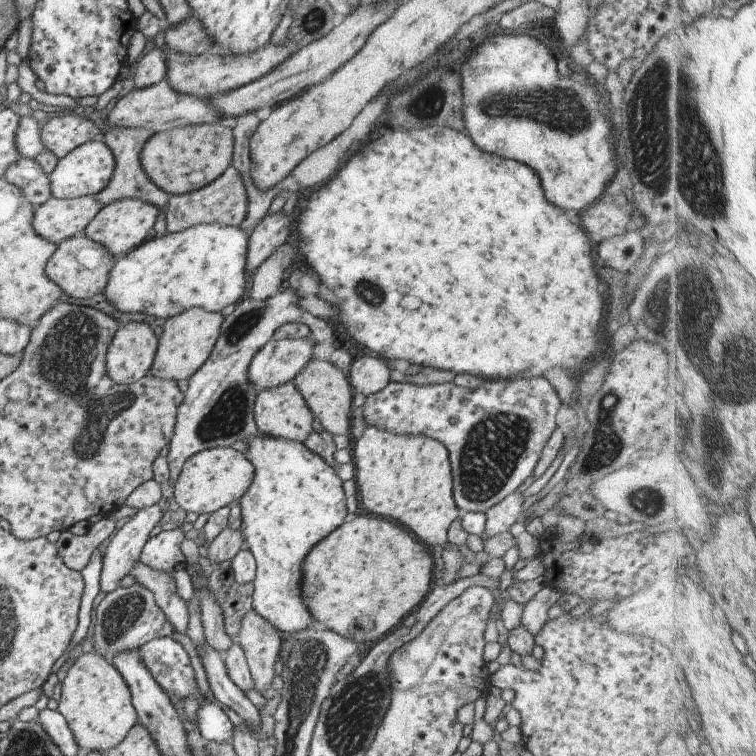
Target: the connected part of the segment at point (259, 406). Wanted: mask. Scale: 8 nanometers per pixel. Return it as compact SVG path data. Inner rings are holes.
M293 381L281 384L280 386L261 390L257 393L254 404L254 420L258 427L259 434L280 437L303 443L307 436L313 431L312 423L314 416L302 394L298 392Z

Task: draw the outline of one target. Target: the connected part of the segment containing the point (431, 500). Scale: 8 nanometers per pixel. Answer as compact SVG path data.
M367 426L356 441L352 455L356 490L362 497L362 506L370 514L402 522L429 551L447 545L448 528L460 510L452 498L454 484L448 450L441 442Z

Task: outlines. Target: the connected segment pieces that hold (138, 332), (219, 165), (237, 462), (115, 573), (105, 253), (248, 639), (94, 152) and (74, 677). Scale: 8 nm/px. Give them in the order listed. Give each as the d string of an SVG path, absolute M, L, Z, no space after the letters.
M130 322L116 331L106 352L106 374L120 386L138 382L150 371L158 350L154 329L144 322Z
M208 123L160 131L148 138L142 148L140 164L150 182L173 195L186 194L216 180L232 162L234 133L232 124Z
M232 447L203 450L184 463L174 485L174 498L186 512L193 512L198 516L212 514L242 498L253 478L254 466L250 460L246 460L244 453Z
M156 503L149 508L142 508L137 511L135 516L132 516L116 534L106 548L102 556L102 571L100 576L100 592L110 594L114 590L120 588L120 582L126 578L132 568L138 564L141 550L144 548L146 542L150 538L150 532L156 528L160 520L162 520L162 508Z
M76 234L57 244L56 252L46 262L46 274L66 295L74 298L92 298L106 288L115 260L116 257L110 254L110 250L98 246L98 242L92 242L84 234Z
M250 610L240 622L240 632L234 641L244 650L254 688L259 693L272 688L282 640L283 634L254 610Z
M97 138L82 146L77 146L72 152L63 156L57 162L56 168L49 174L50 194L52 197L62 200L96 195L110 182L110 178L114 174L114 166L116 166L114 154L110 152L110 148L106 146L103 139Z
M88 652L80 655L73 663L63 680L57 711L68 722L74 740L80 748L87 748L90 753L105 754L118 746L130 729L138 723L132 694L120 671L100 654Z

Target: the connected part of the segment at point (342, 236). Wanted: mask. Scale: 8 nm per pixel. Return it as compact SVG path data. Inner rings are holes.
M427 126L422 130L400 130L398 127L389 127L382 138L370 142L368 146L364 146L362 152L354 154L352 160L326 184L326 186L320 186L313 189L310 193L306 193L301 201L307 201L305 207L298 210L299 219L297 226L297 219L295 220L294 234L298 237L298 246L296 250L299 251L298 255L304 260L305 266L310 270L311 274L320 280L320 287L322 295L331 301L332 306L336 306L336 319L337 322L342 324L347 330L348 334L357 340L362 346L366 346L368 350L378 354L379 357L385 359L386 362L390 360L406 360L406 362L418 364L418 366L430 368L440 368L440 370L450 370L450 372L456 372L456 374L472 374L472 376L480 376L480 378L488 378L488 380L510 380L510 378L538 378L538 376L544 376L546 370L551 368L564 368L564 370L574 370L574 368L581 369L583 365L587 364L587 361L592 359L594 354L600 350L600 346L606 344L608 338L606 333L603 333L602 328L602 316L604 316L604 298L602 298L602 286L598 288L598 282L603 284L601 280L598 280L599 275L596 275L594 268L592 267L592 255L595 253L595 247L592 246L590 239L586 238L586 232L574 224L562 210L554 208L552 204L548 204L544 200L544 192L542 192L542 184L540 184L540 178L538 174L528 168L526 164L520 164L520 162L514 162L514 160L504 160L504 158L498 158L498 156L492 156L492 154L486 154L482 150L478 150L474 146L474 142L464 136L462 132L458 130L452 130L452 128L444 128L444 126Z

